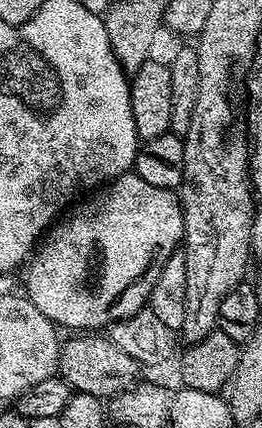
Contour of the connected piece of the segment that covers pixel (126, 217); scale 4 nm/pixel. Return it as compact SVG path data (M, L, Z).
M130 171L124 173L121 177L114 177L112 181L108 182L107 188L104 191L94 192L92 195L86 196L81 200L78 200L76 204L74 204L72 208L70 208L68 212L66 212L64 216L62 216L60 220L44 234L43 240L36 246L31 260L24 270L24 273L26 272L26 290L24 289L24 292L27 294L29 301L35 303L35 307L39 307L39 311L43 311L43 315L47 315L47 319L62 330L101 331L110 325L114 325L117 321L122 321L131 315L135 315L140 309L146 308L151 291L159 279L159 273L163 271L167 259L171 259L171 255L178 252L179 246L182 244L185 236L183 215L181 214L181 199L174 190L151 187L151 183L143 183L143 179L139 179L137 172Z

